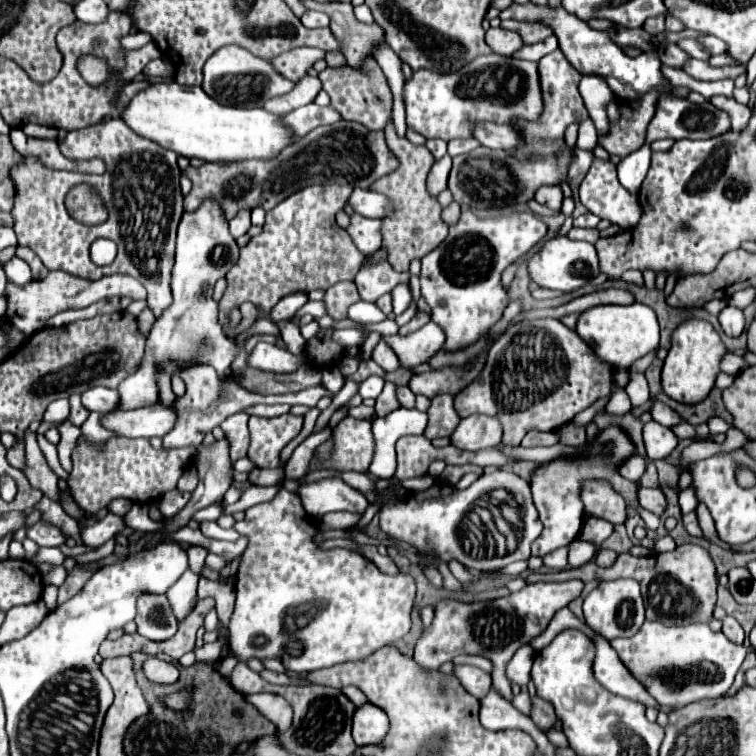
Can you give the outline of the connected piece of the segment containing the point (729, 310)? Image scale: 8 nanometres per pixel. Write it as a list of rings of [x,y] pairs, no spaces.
[[[726,305],[720,315],[718,315],[718,321],[720,321],[720,327],[722,331],[728,335],[728,337],[738,337],[742,331],[744,331],[744,315],[740,309],[732,307],[732,305]]]

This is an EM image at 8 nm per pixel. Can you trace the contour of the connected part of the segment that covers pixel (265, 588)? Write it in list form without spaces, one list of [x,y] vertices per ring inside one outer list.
[[[280,486],[274,499],[246,509],[244,515],[246,517],[242,521],[234,523],[234,529],[248,539],[248,547],[240,555],[240,567],[238,567],[238,575],[236,575],[236,607],[234,607],[232,619],[230,619],[230,647],[238,655],[240,661],[246,661],[248,657],[256,657],[256,659],[274,657],[274,659],[280,659],[282,665],[286,669],[290,669],[290,671],[310,673],[310,671],[332,667],[332,665],[338,665],[338,663],[366,659],[374,651],[378,651],[378,649],[382,649],[382,647],[386,647],[386,645],[402,639],[410,631],[410,627],[412,627],[410,613],[412,613],[412,605],[414,605],[414,597],[416,597],[414,579],[408,573],[404,573],[404,571],[398,571],[398,575],[386,575],[372,561],[368,561],[362,555],[352,553],[348,549],[340,549],[340,547],[338,549],[330,549],[330,551],[320,549],[320,545],[314,541],[314,537],[318,535],[320,529],[314,527],[316,523],[304,511],[304,507],[300,503],[300,497],[295,492],[287,491]]]

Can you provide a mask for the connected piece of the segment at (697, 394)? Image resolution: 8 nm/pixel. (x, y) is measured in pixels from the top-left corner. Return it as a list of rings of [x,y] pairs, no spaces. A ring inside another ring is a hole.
[[[686,321],[682,323],[674,335],[672,335],[672,347],[668,351],[668,357],[664,359],[662,367],[662,389],[664,393],[686,405],[696,405],[708,397],[708,393],[714,387],[716,375],[720,373],[720,359],[726,353],[724,343],[720,341],[720,335],[712,329],[708,321]]]

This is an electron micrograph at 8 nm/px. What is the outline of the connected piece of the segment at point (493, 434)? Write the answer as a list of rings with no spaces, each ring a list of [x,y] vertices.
[[[470,415],[460,421],[452,435],[452,445],[466,451],[496,447],[502,441],[502,425],[492,415]]]

